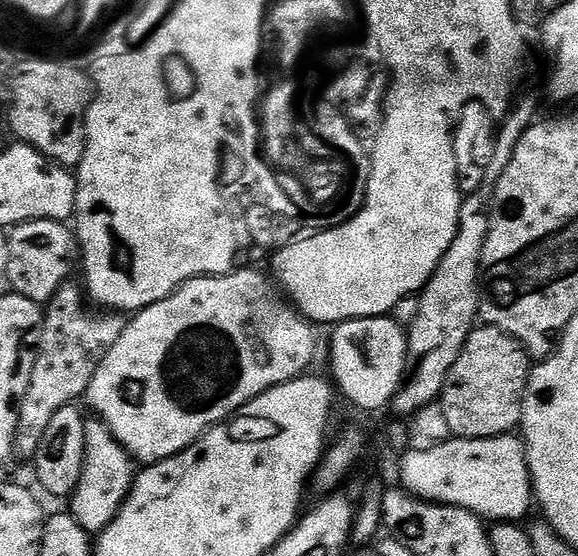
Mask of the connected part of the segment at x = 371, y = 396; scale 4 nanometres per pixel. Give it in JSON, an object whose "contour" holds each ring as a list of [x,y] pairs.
{"contour":[[[390,315],[370,316],[345,320],[342,324],[334,325],[331,336],[331,372],[336,389],[355,408],[363,412],[379,412],[386,409],[394,398],[403,380],[403,371],[407,365],[407,332],[404,325],[398,324]]]}

